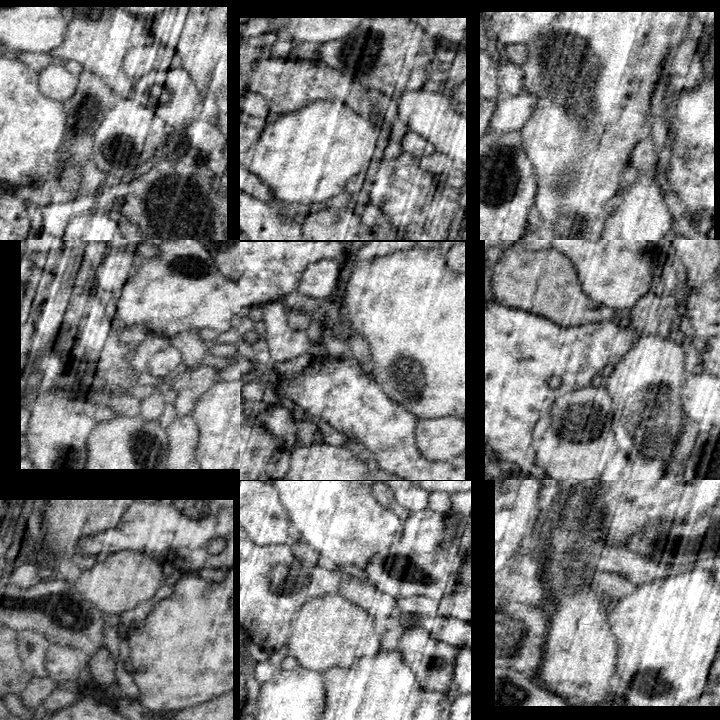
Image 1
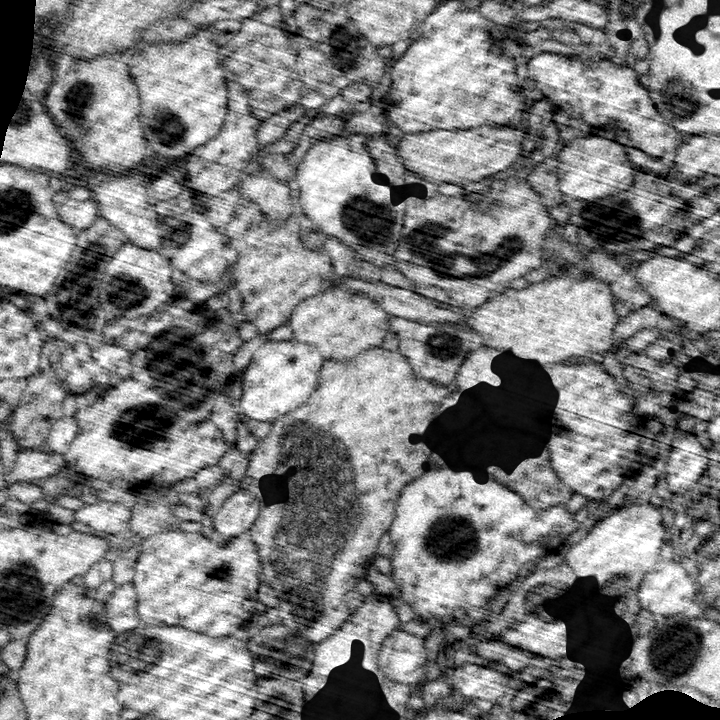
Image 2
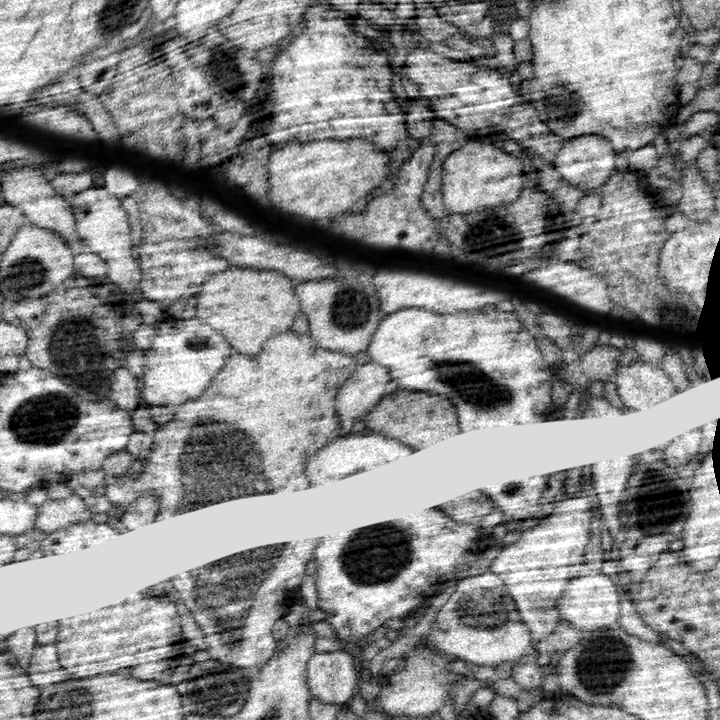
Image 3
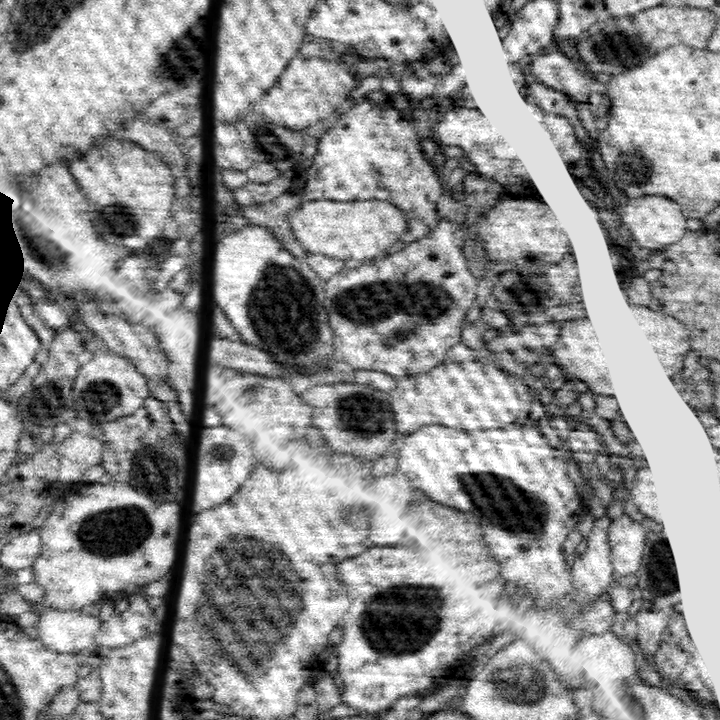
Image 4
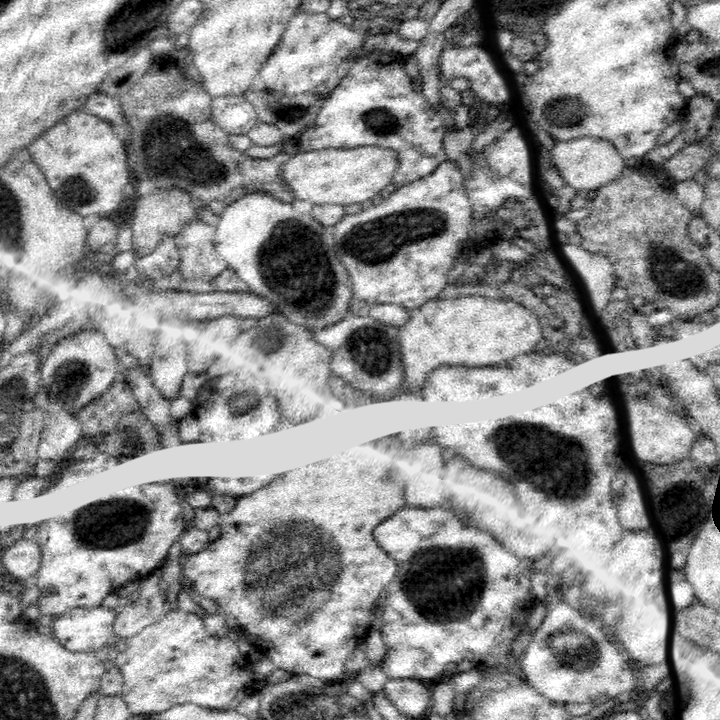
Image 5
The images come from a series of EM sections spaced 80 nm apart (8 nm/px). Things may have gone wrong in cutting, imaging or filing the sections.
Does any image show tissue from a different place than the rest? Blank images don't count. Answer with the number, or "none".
none

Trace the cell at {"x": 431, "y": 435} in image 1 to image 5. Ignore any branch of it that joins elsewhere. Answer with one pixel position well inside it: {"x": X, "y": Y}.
{"x": 587, "y": 163}

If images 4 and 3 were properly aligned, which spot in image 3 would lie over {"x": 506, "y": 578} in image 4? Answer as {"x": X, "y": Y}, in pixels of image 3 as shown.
{"x": 493, "y": 519}

